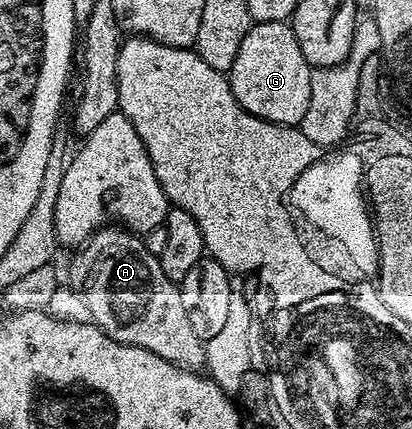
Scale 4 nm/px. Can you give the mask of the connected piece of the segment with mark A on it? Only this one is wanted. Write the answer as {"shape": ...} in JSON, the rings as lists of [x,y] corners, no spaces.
{"shape":[[[107,226],[98,229],[85,244],[81,245],[73,253],[74,261],[70,264],[70,280],[68,280],[69,287],[73,288],[75,292],[81,293],[82,298],[87,306],[86,316],[97,326],[108,338],[112,338],[121,344],[128,346],[136,346],[148,350],[152,354],[156,354],[160,358],[167,360],[169,364],[176,365],[177,368],[185,368],[187,370],[201,369],[205,362],[205,343],[195,335],[195,331],[191,329],[191,325],[187,319],[187,313],[184,311],[184,303],[181,298],[181,290],[179,285],[174,284],[164,274],[164,270],[160,266],[157,256],[153,256],[145,249],[145,242],[141,235],[135,234],[121,226]]]}

